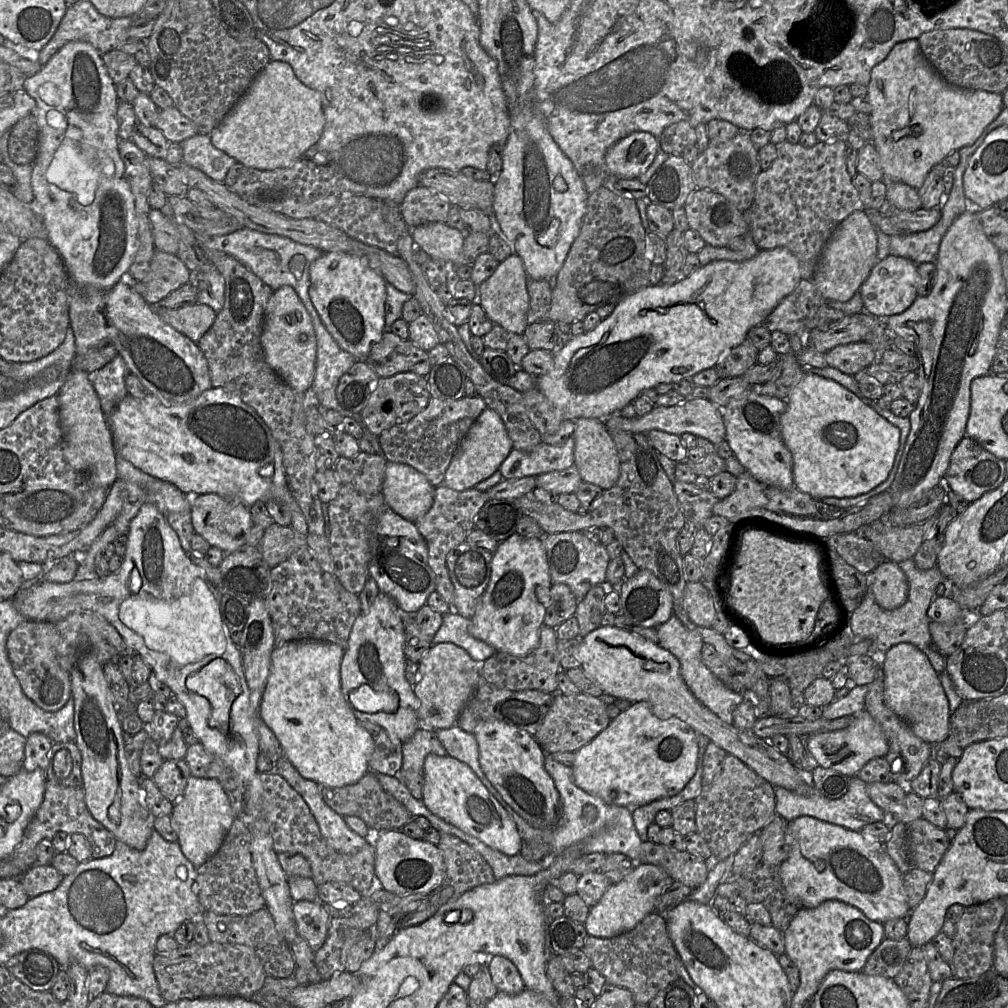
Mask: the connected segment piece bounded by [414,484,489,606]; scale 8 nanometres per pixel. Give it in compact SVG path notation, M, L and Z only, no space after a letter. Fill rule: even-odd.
M441 484L435 487L431 508L424 516L414 522L427 544L428 562L435 574L436 591L450 606L453 605L455 596L454 586L446 565L446 556L450 550L466 541L466 537L474 529L478 512L488 500L487 491L480 491L476 488L457 491Z

